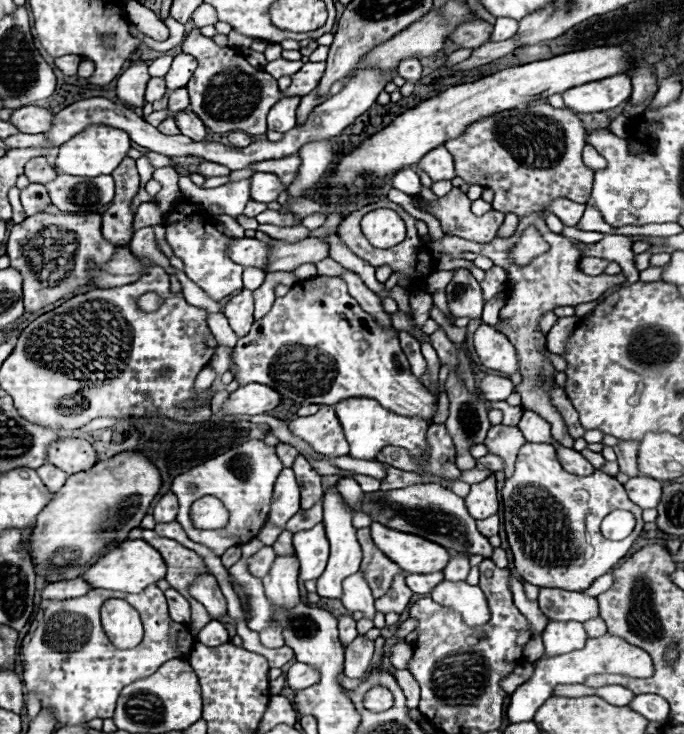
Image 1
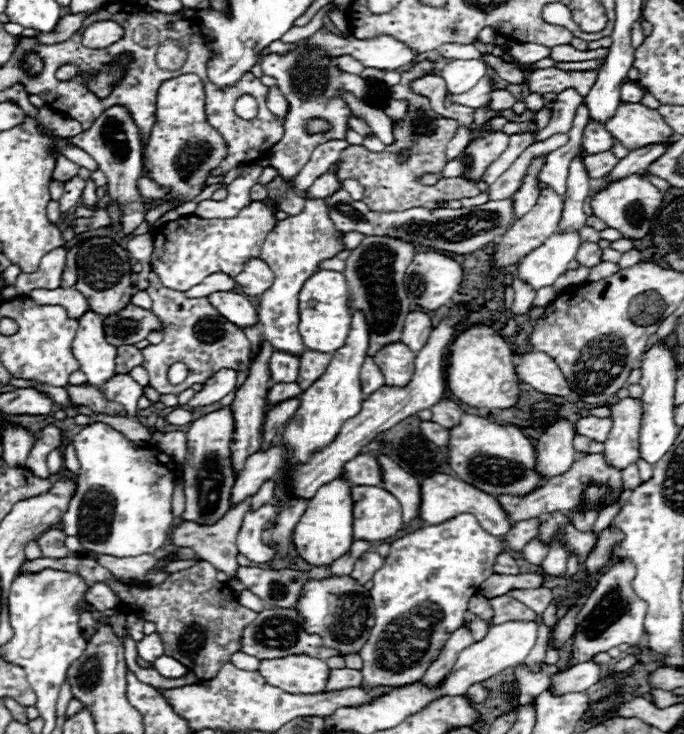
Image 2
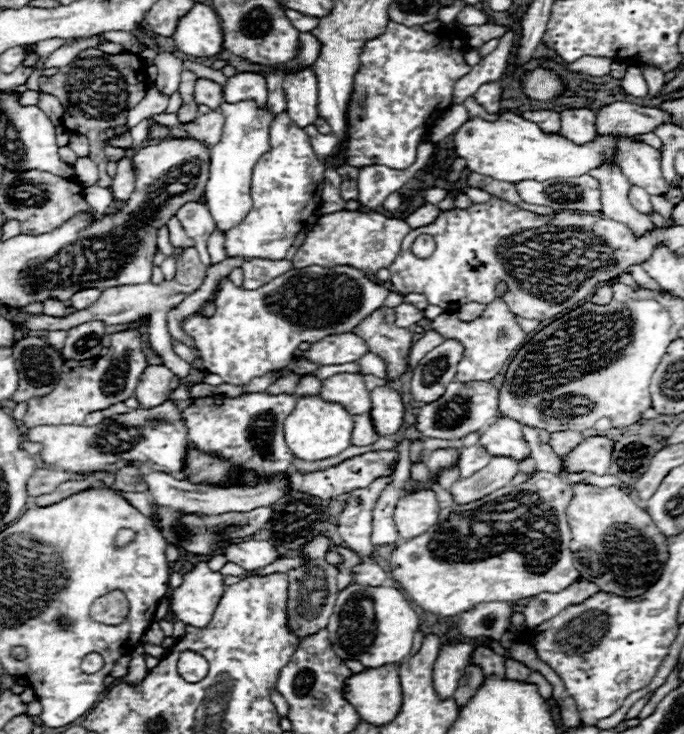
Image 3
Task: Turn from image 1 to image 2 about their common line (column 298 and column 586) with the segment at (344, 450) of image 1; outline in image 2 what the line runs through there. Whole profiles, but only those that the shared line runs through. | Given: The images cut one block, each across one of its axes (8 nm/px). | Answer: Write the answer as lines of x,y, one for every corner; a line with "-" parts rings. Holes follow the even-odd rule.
586,416
580,418
576,422
576,432
584,434
590,440
596,442
604,442
608,438
608,432
612,428
612,420
610,418
596,418
596,416

